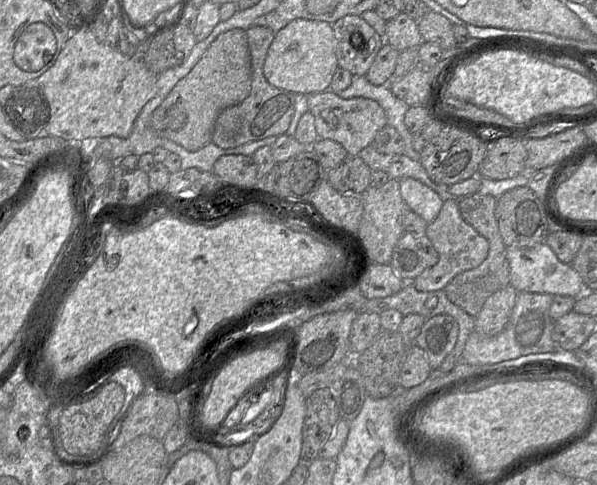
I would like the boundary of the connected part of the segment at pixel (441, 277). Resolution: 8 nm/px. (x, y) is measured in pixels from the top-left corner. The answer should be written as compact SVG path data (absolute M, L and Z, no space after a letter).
M447 196L444 197L444 204L438 214L438 216L436 217L436 219L434 221L432 221L431 223L428 224L427 229L426 229L426 236L429 238L429 240L431 241L431 243L433 244L435 250L438 253L439 259L436 265L434 265L431 268L426 269L421 275L419 275L416 279L414 279L412 282L407 282L407 283L412 283L413 286L421 292L432 292L432 291L438 291L438 290L443 290L445 288L445 286L454 278L456 277L458 274L464 272L464 271L468 271L471 269L474 269L476 267L478 267L479 265L482 264L482 262L487 258L488 256L488 252L489 252L489 243L487 241L486 238L484 238L483 236L481 236L470 224L468 224L461 216L459 208L458 208L458 199L455 199L452 196Z

